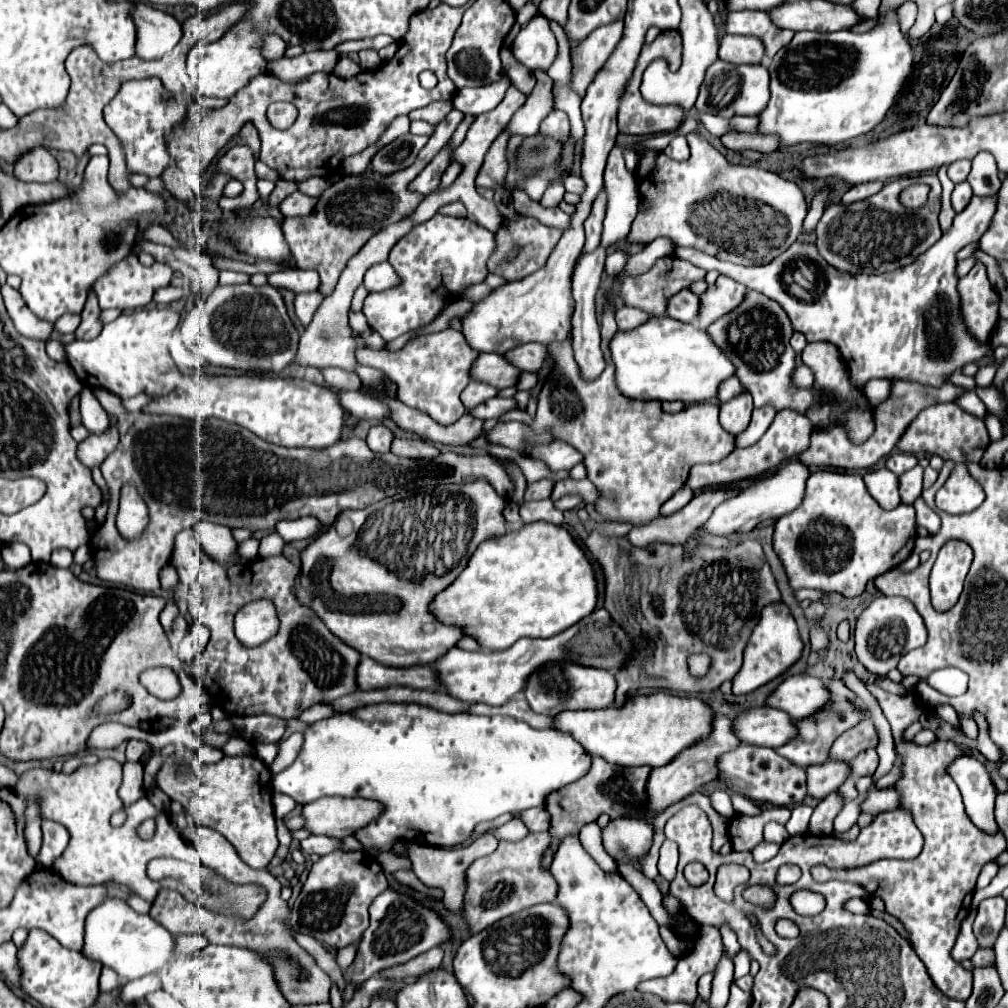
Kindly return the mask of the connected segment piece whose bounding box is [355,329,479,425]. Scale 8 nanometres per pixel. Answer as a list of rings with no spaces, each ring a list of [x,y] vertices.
[[[445,329],[439,333],[413,337],[397,353],[389,353],[385,349],[381,351],[371,351],[363,347],[355,349],[355,359],[359,365],[379,367],[381,371],[385,371],[387,377],[395,381],[397,397],[405,405],[427,413],[441,425],[451,425],[461,415],[467,413],[459,395],[471,381],[471,367],[477,357],[479,357],[479,351],[469,347],[469,343],[463,339],[463,333],[455,329]]]

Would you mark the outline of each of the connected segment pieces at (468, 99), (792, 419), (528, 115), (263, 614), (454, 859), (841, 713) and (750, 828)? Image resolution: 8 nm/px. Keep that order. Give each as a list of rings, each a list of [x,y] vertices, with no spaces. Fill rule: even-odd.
[[[505,70],[501,71],[501,79],[489,87],[463,88],[458,90],[453,99],[455,109],[465,115],[481,115],[485,111],[493,111],[505,97],[510,80]]]
[[[783,409],[783,411],[777,413],[777,417],[771,423],[771,427],[767,429],[767,433],[755,445],[751,445],[747,449],[735,449],[731,455],[727,455],[719,463],[711,463],[711,465],[701,463],[701,465],[691,467],[687,483],[693,491],[697,491],[697,489],[703,489],[703,487],[725,485],[725,483],[731,483],[731,481],[741,481],[741,479],[755,477],[755,475],[771,469],[771,467],[777,467],[783,459],[797,457],[799,451],[805,451],[807,445],[809,445],[811,429],[813,429],[813,425],[805,415],[801,415],[797,411],[791,411],[791,409]]]
[[[535,71],[535,77],[537,77],[535,89],[507,125],[511,135],[535,135],[539,131],[539,123],[543,121],[545,113],[553,109],[553,95],[551,95],[553,81],[549,79],[547,73],[541,71]]]
[[[271,601],[247,603],[235,615],[235,633],[245,647],[257,647],[271,639],[279,629],[279,619]]]
[[[481,835],[481,837],[477,837],[471,845],[461,847],[461,849],[445,849],[445,847],[431,847],[431,845],[415,845],[415,843],[411,843],[407,855],[409,855],[411,863],[413,863],[413,873],[415,873],[417,877],[421,877],[423,883],[437,883],[437,887],[441,887],[443,893],[445,893],[445,897],[443,897],[445,907],[447,907],[449,911],[457,913],[459,907],[461,907],[461,903],[463,903],[465,885],[467,885],[467,875],[465,875],[465,871],[469,869],[469,865],[471,865],[475,859],[493,853],[493,851],[497,849],[497,843],[499,843],[499,841],[497,841],[493,835]]]
[[[835,701],[833,705],[827,705],[821,713],[813,715],[811,719],[803,719],[799,721],[799,737],[783,747],[777,749],[779,755],[783,755],[785,759],[789,759],[791,763],[799,765],[799,767],[809,767],[809,765],[821,765],[829,759],[829,751],[831,751],[831,743],[843,733],[847,731],[851,725],[857,725],[861,719],[867,717],[867,711],[857,711],[855,705],[845,703],[845,701]]]
[[[775,807],[761,811],[759,815],[735,815],[729,821],[729,837],[735,851],[751,851],[763,839],[763,827],[771,821],[787,825],[791,811],[787,807]]]

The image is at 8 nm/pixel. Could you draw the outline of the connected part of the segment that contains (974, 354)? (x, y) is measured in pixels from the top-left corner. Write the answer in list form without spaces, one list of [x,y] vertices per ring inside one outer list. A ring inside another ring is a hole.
[[[973,197],[971,203],[955,215],[953,225],[943,233],[943,237],[931,249],[919,255],[915,263],[883,275],[851,275],[837,271],[835,267],[827,265],[813,243],[801,241],[795,241],[783,255],[779,255],[779,259],[773,259],[771,263],[761,267],[743,267],[719,261],[699,249],[687,247],[679,247],[675,255],[687,259],[689,263],[705,271],[715,269],[723,275],[729,275],[731,279],[743,283],[747,289],[759,291],[769,299],[781,303],[793,323],[793,329],[801,331],[807,341],[827,341],[837,345],[851,371],[851,381],[855,385],[863,385],[865,379],[899,379],[915,381],[927,387],[941,387],[943,383],[947,383],[947,377],[951,373],[961,371],[967,363],[981,361],[991,351],[989,341],[981,343],[967,331],[965,319],[961,315],[961,299],[957,291],[959,277],[955,269],[957,253],[965,245],[979,241],[981,235],[987,231],[989,221],[995,213],[995,203],[995,197]],[[799,257],[809,258],[811,262],[819,265],[827,279],[827,285],[823,289],[815,289],[809,295],[813,297],[811,301],[791,297],[783,281],[785,267]],[[935,299],[953,299],[953,347],[941,347],[947,355],[945,359],[931,355],[927,343],[925,313],[933,307],[939,309],[939,303]],[[903,365],[907,365],[907,375],[903,375]]]

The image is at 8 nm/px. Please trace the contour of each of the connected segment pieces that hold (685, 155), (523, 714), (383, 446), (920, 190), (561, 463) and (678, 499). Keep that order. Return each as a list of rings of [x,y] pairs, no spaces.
[[[685,136],[675,137],[663,151],[667,157],[675,159],[675,161],[685,161],[689,159],[689,146]]]
[[[521,693],[515,695],[509,703],[501,705],[501,707],[489,707],[489,705],[485,705],[485,703],[475,703],[469,713],[489,715],[489,717],[493,717],[493,715],[509,715],[509,717],[519,719],[519,721],[525,721],[525,723],[529,723],[531,727],[537,727],[537,729],[541,729],[541,727],[551,727],[551,725],[555,723],[553,717],[539,715],[539,713],[531,711],[527,699],[525,699]]]
[[[375,425],[369,429],[369,435],[367,435],[367,445],[371,451],[379,451],[379,453],[387,453],[391,449],[391,443],[393,443],[395,435],[391,433],[391,429],[387,429],[385,425]]]
[[[911,185],[911,187],[907,187],[907,189],[901,193],[901,203],[903,203],[907,209],[921,207],[921,205],[927,201],[927,193],[929,193],[929,187],[927,187],[927,185]]]
[[[553,441],[551,445],[545,447],[533,447],[527,451],[527,457],[545,461],[553,471],[571,469],[573,465],[583,461],[583,455],[579,455],[579,451],[575,451],[571,445],[563,441]]]
[[[683,485],[671,499],[667,499],[667,503],[663,503],[663,509],[661,509],[661,515],[671,515],[675,511],[679,511],[681,507],[685,507],[689,503],[689,499],[693,497],[691,489],[687,485]]]

